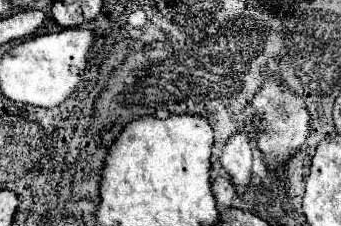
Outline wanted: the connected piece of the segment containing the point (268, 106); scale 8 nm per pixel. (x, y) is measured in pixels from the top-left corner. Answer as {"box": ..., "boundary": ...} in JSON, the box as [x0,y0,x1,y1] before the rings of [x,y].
{"box":[251,78,311,164],"boundary":[[[269,78],[261,86],[261,90],[255,96],[255,100],[251,102],[251,106],[255,108],[255,112],[259,112],[263,116],[263,120],[257,124],[257,128],[259,128],[257,148],[265,154],[267,160],[271,160],[271,164],[285,162],[287,156],[293,156],[297,152],[297,148],[309,136],[309,120],[311,118],[305,110],[303,100],[297,98],[293,92],[289,92],[285,86],[281,86],[275,78]]]}

